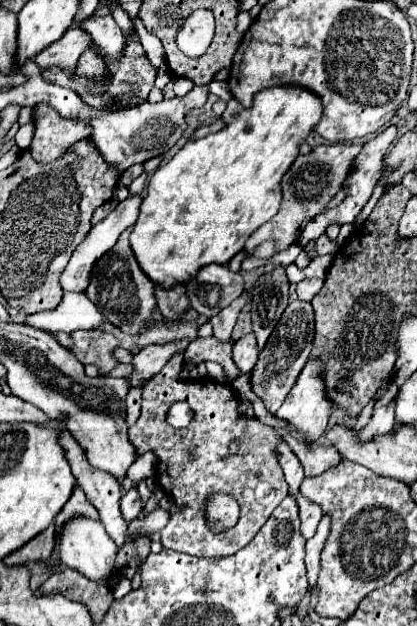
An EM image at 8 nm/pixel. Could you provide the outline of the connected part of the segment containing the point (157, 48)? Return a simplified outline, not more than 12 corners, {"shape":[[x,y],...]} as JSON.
{"shape":[[139,17],[135,30],[155,68],[165,62],[161,41],[146,30]]}

